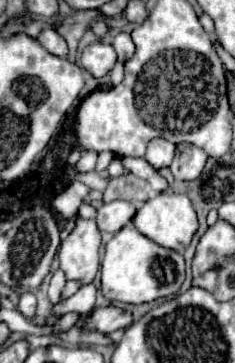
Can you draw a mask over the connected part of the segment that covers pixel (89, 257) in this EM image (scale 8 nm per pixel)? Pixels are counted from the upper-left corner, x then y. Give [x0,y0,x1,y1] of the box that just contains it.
[58,215,102,283]

